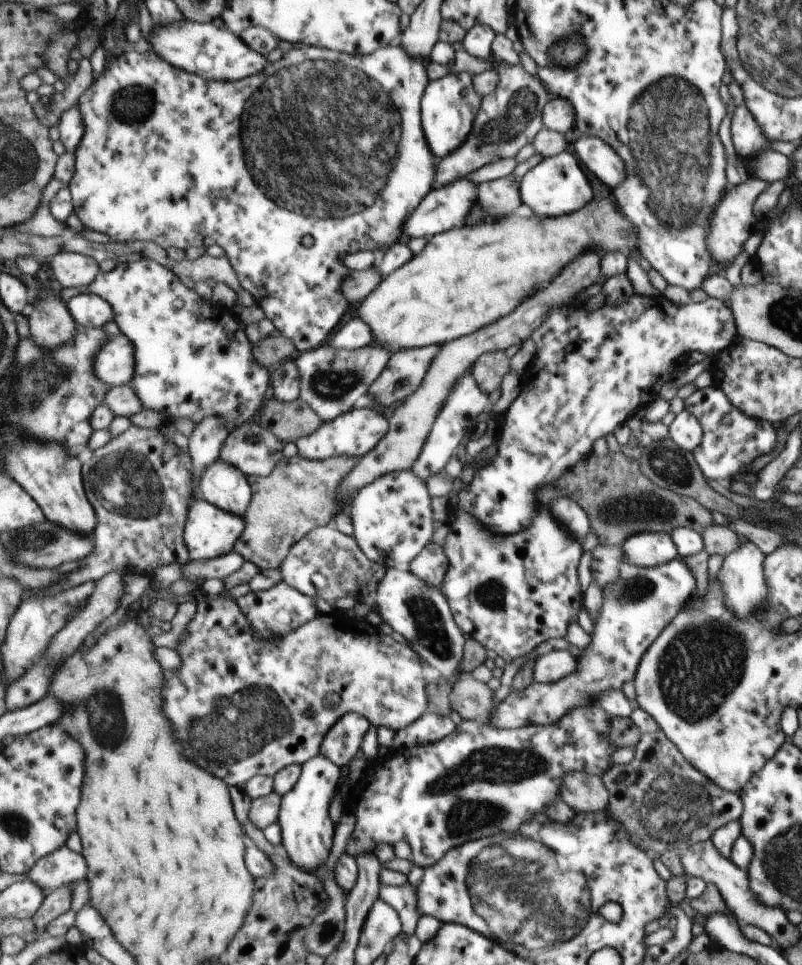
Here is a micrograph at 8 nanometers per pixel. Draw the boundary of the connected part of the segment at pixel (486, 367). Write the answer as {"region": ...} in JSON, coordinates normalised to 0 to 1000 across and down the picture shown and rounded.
{"region":[[[612,364],[599,367],[592,377],[587,379],[590,392],[606,409],[620,404],[627,388],[632,385],[632,371],[627,365]]]}

